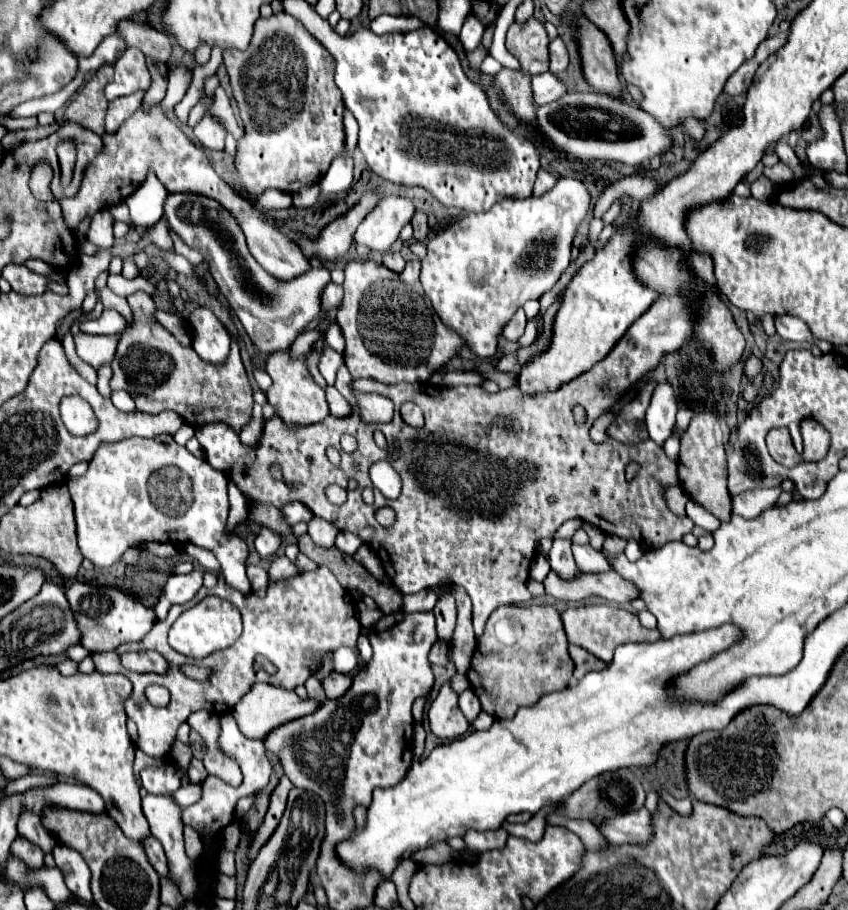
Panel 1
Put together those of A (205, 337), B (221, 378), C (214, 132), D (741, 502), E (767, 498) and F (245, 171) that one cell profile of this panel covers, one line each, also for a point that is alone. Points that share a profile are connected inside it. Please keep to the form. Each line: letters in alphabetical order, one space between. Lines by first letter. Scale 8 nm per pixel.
A
B
C
D E
F

